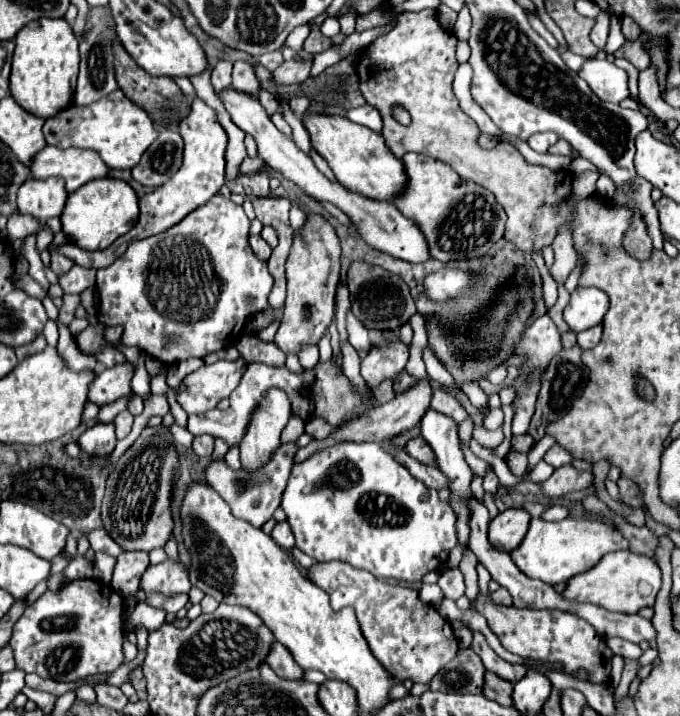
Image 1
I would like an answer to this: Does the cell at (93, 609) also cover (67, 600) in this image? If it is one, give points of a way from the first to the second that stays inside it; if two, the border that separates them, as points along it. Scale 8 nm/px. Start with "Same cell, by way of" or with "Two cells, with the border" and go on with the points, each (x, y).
Same cell, by way of (77, 609)

